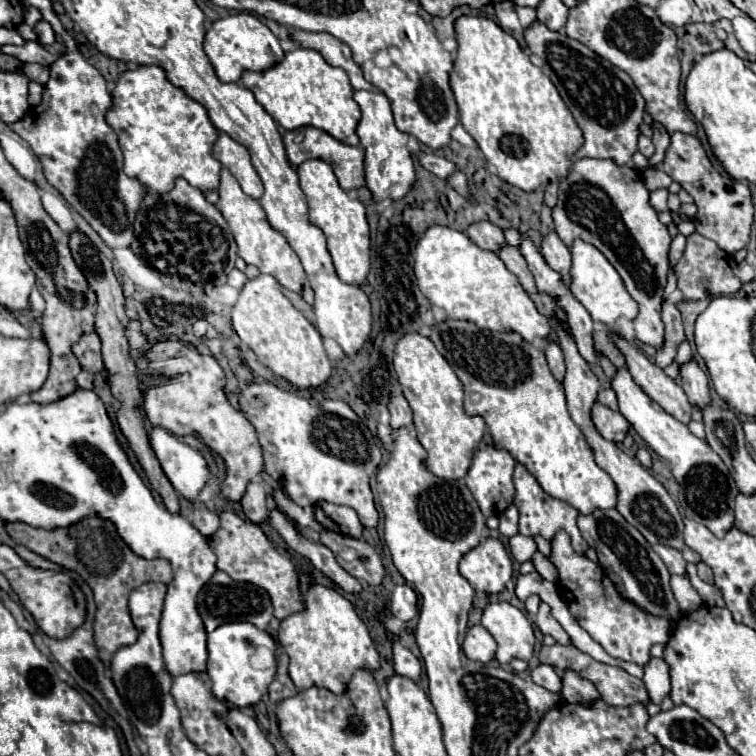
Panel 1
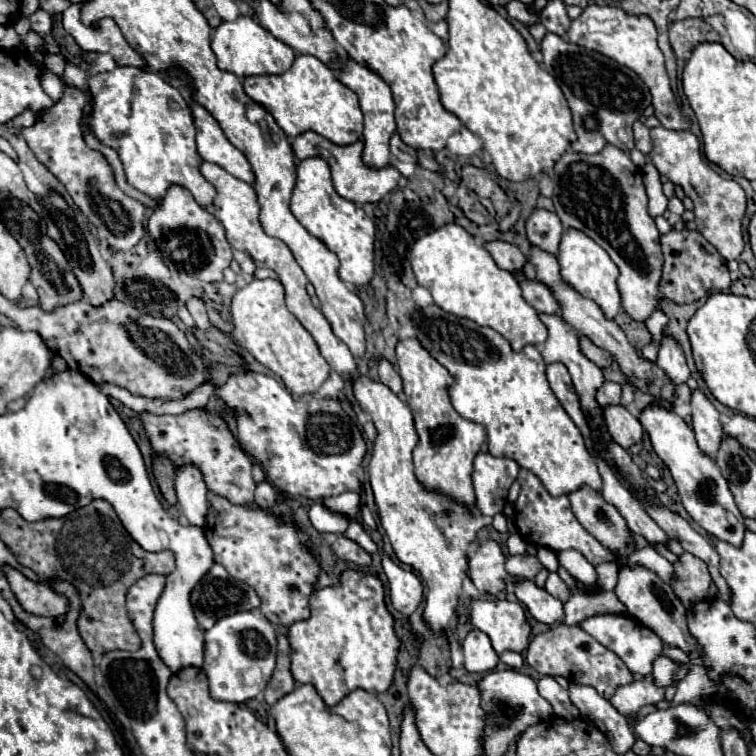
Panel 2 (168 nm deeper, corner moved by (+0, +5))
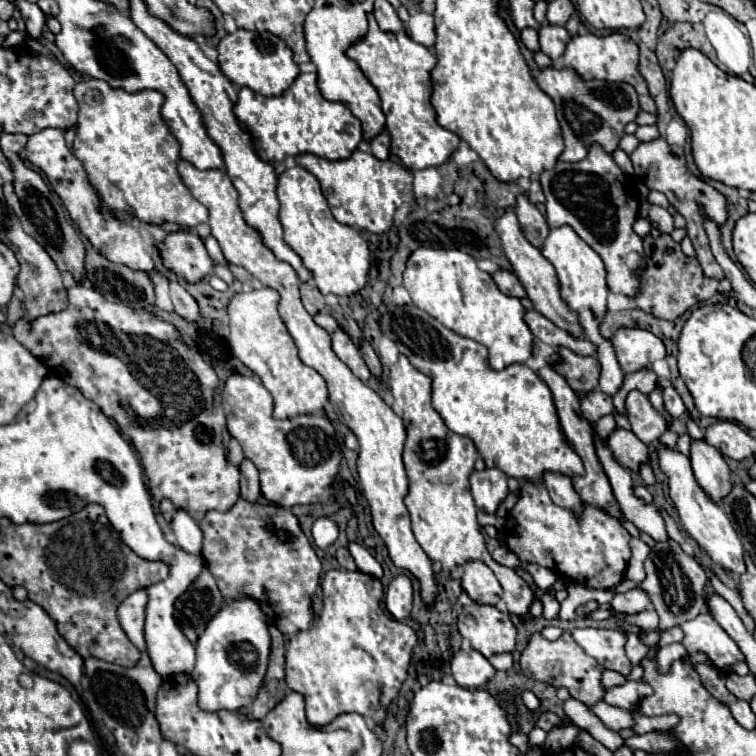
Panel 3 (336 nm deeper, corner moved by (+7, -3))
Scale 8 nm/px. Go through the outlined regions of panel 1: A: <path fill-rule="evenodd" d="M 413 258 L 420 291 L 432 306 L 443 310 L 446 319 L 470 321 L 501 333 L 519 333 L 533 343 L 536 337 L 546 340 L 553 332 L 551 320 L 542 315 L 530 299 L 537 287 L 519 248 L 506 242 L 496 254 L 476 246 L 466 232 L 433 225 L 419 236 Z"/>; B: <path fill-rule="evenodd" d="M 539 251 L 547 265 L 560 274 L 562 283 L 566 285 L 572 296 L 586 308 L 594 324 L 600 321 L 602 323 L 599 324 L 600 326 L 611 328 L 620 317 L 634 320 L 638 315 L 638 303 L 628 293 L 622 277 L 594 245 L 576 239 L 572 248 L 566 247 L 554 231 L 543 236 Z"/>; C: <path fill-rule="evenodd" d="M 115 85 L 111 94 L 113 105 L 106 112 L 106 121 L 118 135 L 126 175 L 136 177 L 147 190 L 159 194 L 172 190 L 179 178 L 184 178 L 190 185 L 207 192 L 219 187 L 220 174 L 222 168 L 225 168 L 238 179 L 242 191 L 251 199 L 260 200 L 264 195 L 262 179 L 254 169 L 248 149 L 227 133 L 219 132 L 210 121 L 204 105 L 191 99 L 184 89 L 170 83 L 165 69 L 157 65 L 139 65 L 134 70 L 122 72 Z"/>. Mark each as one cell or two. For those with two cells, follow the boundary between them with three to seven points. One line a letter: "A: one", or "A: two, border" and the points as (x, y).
A: two, border (497, 254), (503, 264), (519, 280), (521, 286), (529, 294)
B: two, border (570, 248), (569, 268), (569, 288)
C: two, border (219, 132), (213, 143), (212, 153), (223, 167)

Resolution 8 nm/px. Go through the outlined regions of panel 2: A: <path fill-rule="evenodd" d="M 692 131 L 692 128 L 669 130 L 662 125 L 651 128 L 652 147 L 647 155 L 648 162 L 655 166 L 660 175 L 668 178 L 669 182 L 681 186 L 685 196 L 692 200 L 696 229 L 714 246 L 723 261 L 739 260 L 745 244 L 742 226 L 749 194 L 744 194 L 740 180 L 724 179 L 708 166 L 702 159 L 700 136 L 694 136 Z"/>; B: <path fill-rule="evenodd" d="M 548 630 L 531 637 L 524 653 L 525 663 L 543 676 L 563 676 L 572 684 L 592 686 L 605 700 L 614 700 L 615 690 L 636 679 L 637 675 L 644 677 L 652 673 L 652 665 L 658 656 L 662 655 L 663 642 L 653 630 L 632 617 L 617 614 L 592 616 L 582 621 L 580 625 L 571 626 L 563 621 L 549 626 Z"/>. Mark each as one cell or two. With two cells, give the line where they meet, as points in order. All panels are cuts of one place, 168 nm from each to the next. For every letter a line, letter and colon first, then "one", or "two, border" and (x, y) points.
A: one
B: two, border (579, 627), (608, 649), (611, 649), (635, 676)

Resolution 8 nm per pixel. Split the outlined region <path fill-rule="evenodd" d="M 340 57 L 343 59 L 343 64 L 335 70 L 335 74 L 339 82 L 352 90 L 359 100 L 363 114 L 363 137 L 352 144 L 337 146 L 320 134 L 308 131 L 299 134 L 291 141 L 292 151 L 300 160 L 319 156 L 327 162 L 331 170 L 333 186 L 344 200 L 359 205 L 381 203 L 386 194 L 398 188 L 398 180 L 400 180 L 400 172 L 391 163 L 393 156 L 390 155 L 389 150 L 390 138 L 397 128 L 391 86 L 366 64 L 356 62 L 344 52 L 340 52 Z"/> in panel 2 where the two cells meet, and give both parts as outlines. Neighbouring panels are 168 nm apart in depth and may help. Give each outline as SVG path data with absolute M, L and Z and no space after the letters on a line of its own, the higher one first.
M340 52L340 57L343 59L343 64L335 70L335 74L342 85L356 94L363 114L363 162L372 168L384 168L384 166L388 166L392 162L393 156L390 155L389 142L392 133L395 133L397 128L395 105L392 92L390 91L391 86L386 84L384 79L366 64L356 62L356 60L348 57L344 52Z
M308 131L299 134L297 138L291 141L291 145L294 155L300 160L319 156L319 158L327 162L331 170L333 186L338 195L342 196L344 200L359 205L367 203L377 204L384 201L386 194L394 192L398 188L400 172L394 164L390 163L388 166L384 166L384 168L376 169L367 166L363 162L364 141L362 138L346 146L337 146L332 144L330 140L320 136L320 134Z

